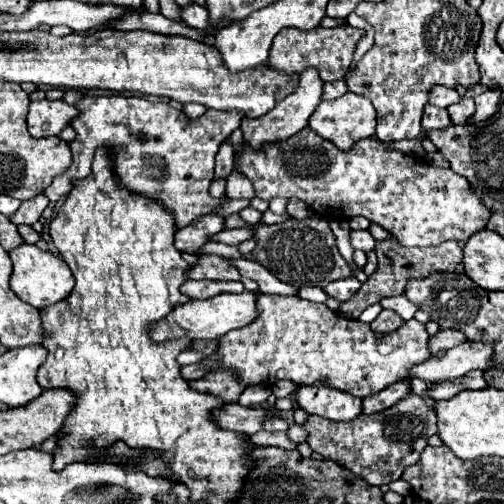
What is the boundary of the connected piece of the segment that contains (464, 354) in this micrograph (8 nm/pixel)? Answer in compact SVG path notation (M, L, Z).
M462 342L454 348L448 348L444 356L430 356L428 360L414 364L410 368L410 378L420 378L426 384L454 380L470 370L488 370L492 348L482 342Z

